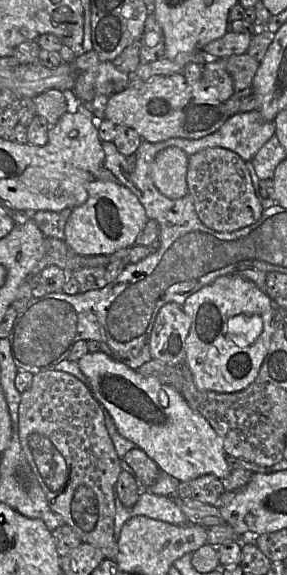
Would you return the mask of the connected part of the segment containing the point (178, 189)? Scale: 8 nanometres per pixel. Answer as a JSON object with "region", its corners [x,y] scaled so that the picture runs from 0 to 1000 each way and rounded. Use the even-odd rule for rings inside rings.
{"region":[[[610,254],[582,256],[544,270],[526,306],[540,323],[571,341],[617,348],[659,336],[655,285],[659,271]]]}

